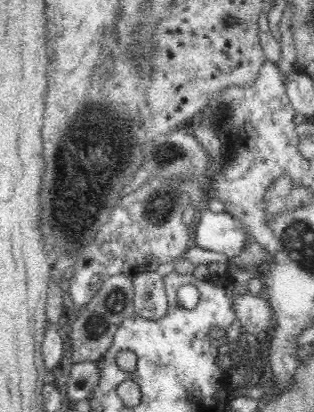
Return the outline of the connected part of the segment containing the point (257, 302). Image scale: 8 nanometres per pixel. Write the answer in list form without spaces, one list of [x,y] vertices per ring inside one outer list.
[[[250,293],[233,299],[233,310],[241,322],[243,329],[249,334],[262,338],[269,327],[273,327],[274,311],[268,306],[265,297],[253,297]]]

